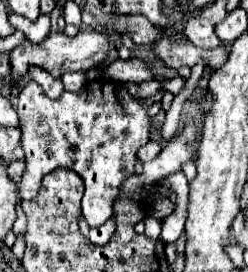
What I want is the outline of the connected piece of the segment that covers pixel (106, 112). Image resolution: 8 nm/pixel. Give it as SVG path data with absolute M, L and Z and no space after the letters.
M30 79L20 91L16 111L26 155L26 171L18 185L20 197L32 199L46 173L60 167L72 169L86 185L82 199L84 219L90 227L106 223L114 213L114 189L134 173L136 151L150 141L150 117L144 99L134 97L124 85L108 79L86 81L78 93L64 91L58 99L50 99Z

